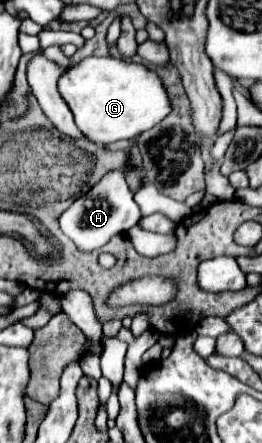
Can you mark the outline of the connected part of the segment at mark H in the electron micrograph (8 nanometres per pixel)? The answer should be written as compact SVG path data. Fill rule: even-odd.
M112 170L106 174L88 194L74 200L74 204L62 214L62 228L68 238L76 242L76 246L84 252L92 252L102 248L112 236L118 232L126 232L142 220L142 212L134 202L134 192L128 188L124 172Z

